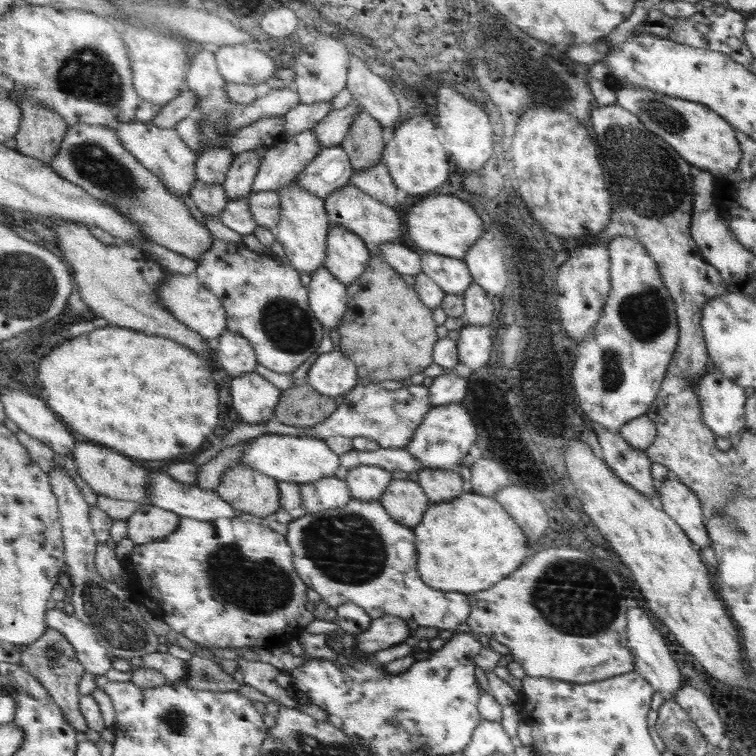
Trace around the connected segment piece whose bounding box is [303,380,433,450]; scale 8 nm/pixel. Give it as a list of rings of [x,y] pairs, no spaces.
[[[365,380],[359,386],[343,396],[337,412],[325,420],[323,424],[315,424],[309,428],[303,438],[313,438],[327,442],[331,436],[345,436],[345,438],[367,438],[379,442],[383,448],[407,448],[413,436],[419,432],[419,424],[423,424],[425,416],[431,412],[431,392],[425,386],[405,386],[401,390],[389,390],[383,384],[367,384]]]

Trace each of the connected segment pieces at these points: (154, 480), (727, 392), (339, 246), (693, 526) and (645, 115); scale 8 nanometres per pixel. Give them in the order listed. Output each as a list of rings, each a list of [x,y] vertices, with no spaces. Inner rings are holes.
[[[149,472],[149,502],[151,506],[165,508],[189,520],[219,520],[235,518],[237,512],[217,492],[207,492],[197,484],[183,484],[169,472]]]
[[[713,372],[713,374],[703,376],[697,386],[699,386],[697,388],[697,396],[699,396],[699,404],[701,404],[701,414],[703,414],[705,428],[715,438],[729,440],[731,448],[735,448],[739,444],[739,440],[741,440],[741,434],[747,430],[745,428],[745,400],[747,400],[745,398],[745,388],[741,388],[735,382],[731,382],[721,372]]]
[[[345,226],[331,228],[327,268],[339,282],[343,282],[347,288],[357,286],[363,274],[367,274],[371,260],[371,248],[359,234]]]
[[[673,476],[665,478],[659,486],[659,498],[663,512],[675,520],[675,524],[687,534],[687,538],[695,544],[695,548],[705,548],[711,544],[705,528],[703,506],[695,492],[675,480]]]
[[[619,88],[615,94],[621,108],[633,112],[649,132],[667,142],[685,162],[701,172],[709,172],[713,178],[729,178],[739,166],[743,156],[739,140],[735,140],[737,130],[729,122],[721,120],[711,108],[689,100],[667,98],[645,88]]]

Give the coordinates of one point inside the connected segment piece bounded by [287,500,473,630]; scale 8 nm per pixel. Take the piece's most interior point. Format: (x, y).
(360, 554)

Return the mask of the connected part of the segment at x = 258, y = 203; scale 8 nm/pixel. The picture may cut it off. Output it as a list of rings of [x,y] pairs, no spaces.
[[[257,192],[257,194],[249,194],[247,198],[251,202],[251,210],[253,210],[253,216],[259,222],[259,226],[275,232],[277,226],[283,222],[281,220],[283,196],[279,192]]]

